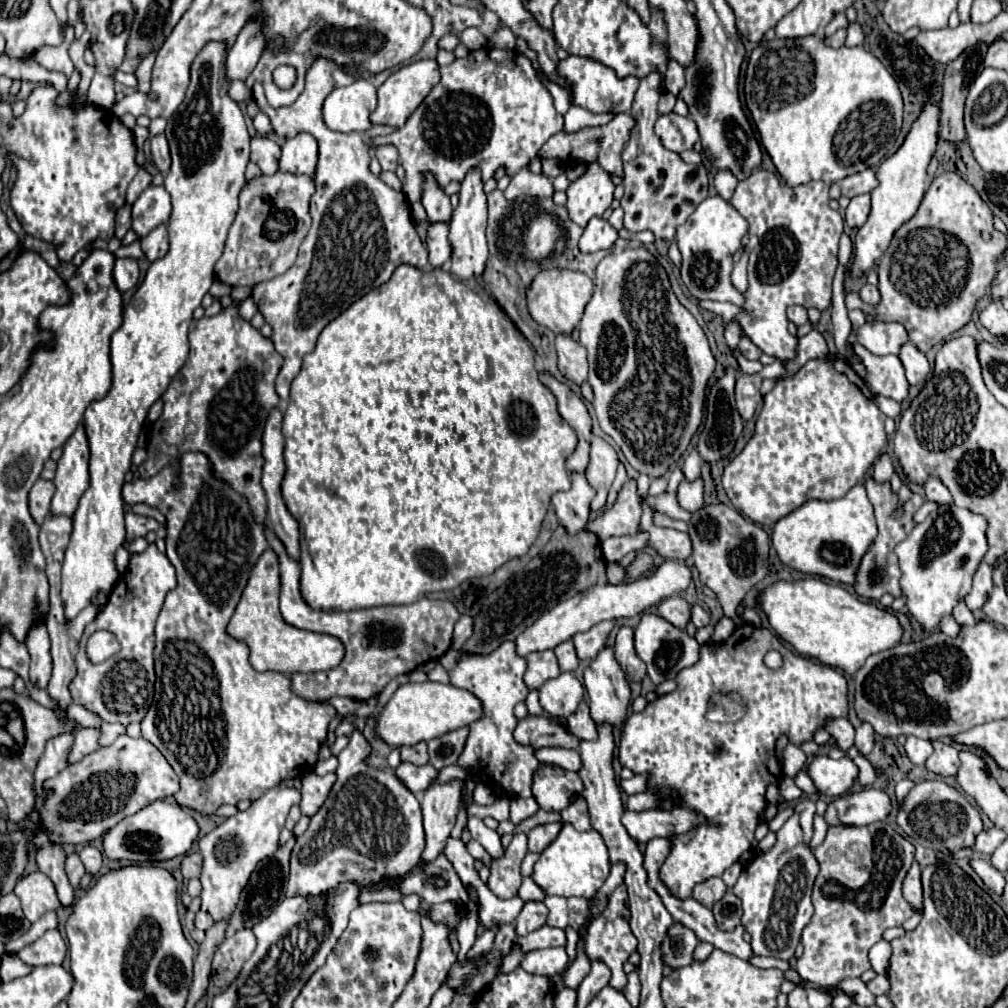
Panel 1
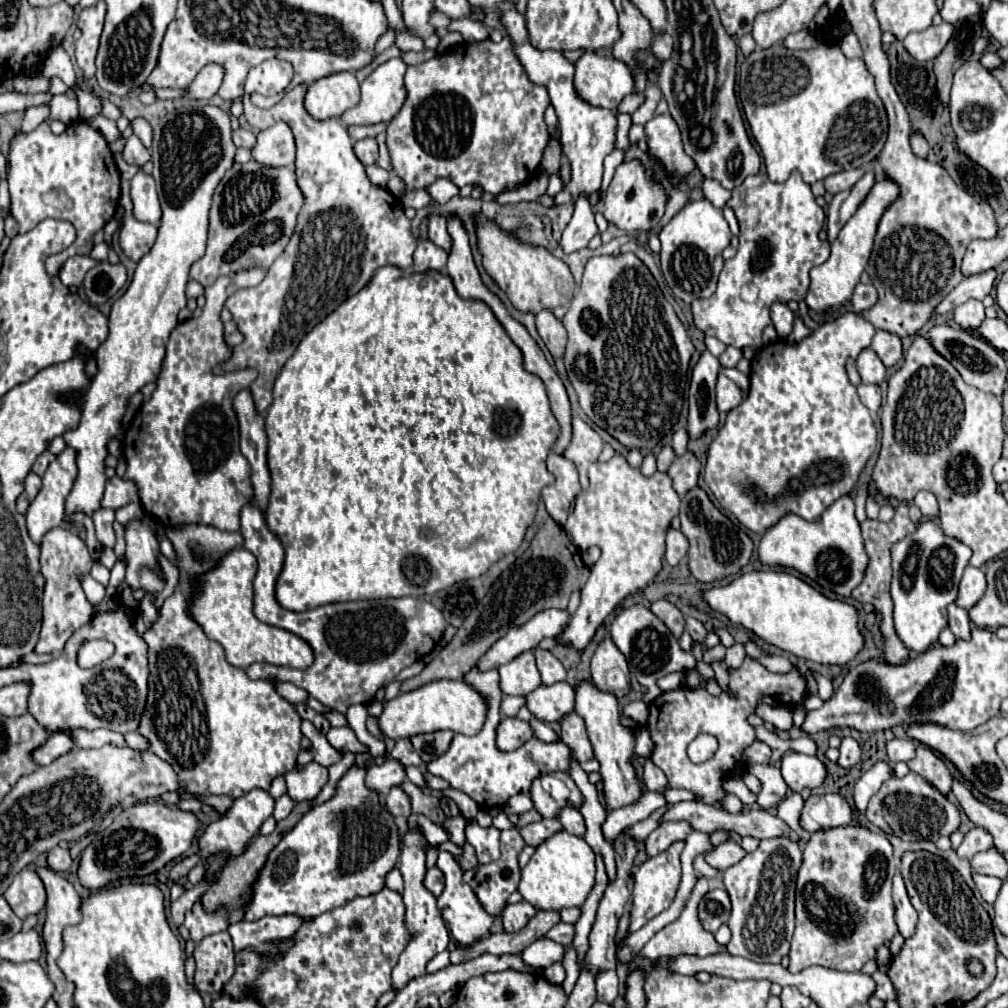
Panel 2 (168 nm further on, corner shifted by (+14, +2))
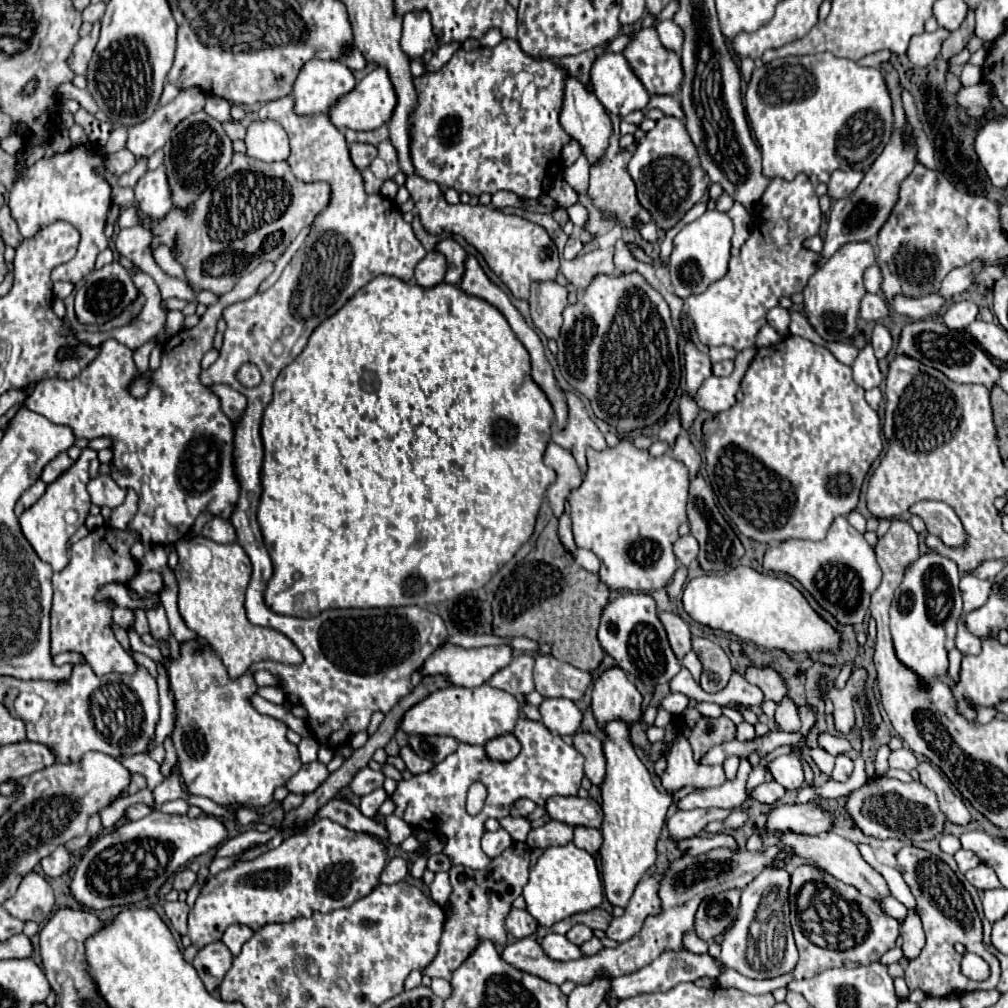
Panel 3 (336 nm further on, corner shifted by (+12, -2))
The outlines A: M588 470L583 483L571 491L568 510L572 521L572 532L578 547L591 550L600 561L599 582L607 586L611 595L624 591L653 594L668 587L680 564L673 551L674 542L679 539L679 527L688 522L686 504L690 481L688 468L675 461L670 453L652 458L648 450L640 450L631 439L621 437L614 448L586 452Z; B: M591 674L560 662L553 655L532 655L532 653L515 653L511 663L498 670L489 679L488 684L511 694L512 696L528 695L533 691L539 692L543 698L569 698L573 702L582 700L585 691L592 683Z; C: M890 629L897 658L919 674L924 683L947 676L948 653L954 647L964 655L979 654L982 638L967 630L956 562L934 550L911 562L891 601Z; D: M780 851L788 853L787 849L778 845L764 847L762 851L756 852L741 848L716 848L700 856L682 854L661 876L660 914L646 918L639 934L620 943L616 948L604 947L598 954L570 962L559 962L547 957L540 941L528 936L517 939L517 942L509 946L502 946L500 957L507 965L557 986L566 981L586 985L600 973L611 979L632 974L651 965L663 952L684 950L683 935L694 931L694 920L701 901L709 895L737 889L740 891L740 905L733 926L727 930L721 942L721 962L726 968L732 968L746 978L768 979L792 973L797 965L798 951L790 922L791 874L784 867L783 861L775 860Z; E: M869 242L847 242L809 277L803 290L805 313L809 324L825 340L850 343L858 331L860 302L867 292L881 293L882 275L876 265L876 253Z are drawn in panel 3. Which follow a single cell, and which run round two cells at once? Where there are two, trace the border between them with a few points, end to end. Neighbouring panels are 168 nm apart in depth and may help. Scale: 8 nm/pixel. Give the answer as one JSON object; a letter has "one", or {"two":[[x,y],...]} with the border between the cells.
{"A":"one","B":{"two":[[535,656],[533,667],[535,690]]},"C":{"two":[[963,617],[957,622],[954,639],[955,646]]},"D":{"two":[[783,867],[776,864],[767,865],[740,891]]},"E":{"two":[[875,265],[871,265],[862,275],[865,287]]}}

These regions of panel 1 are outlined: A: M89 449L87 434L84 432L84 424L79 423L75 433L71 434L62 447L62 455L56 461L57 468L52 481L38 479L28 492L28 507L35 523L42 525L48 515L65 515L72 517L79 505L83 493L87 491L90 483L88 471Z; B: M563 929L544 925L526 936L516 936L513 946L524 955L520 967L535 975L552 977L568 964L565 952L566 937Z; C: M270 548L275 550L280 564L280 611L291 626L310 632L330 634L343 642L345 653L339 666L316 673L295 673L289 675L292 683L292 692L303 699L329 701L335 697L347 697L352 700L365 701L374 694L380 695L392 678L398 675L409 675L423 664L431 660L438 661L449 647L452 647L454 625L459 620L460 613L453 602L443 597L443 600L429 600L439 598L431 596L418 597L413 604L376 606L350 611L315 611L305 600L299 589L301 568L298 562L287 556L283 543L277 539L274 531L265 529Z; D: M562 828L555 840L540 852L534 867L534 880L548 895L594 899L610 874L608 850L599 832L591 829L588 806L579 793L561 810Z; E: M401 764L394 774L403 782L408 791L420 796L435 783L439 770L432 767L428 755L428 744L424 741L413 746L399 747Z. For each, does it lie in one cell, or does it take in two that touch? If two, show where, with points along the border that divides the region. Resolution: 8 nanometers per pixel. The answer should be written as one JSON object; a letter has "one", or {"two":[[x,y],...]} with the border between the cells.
{"A":{"two":[[52,481],[55,490],[50,502],[50,514]]},"B":{"two":[[563,947],[542,947],[526,951],[523,954]]},"C":"one","D":{"two":[[562,823],[568,821],[580,831],[590,829]]},"E":{"two":[[402,762],[408,761],[415,764],[429,763]]}}

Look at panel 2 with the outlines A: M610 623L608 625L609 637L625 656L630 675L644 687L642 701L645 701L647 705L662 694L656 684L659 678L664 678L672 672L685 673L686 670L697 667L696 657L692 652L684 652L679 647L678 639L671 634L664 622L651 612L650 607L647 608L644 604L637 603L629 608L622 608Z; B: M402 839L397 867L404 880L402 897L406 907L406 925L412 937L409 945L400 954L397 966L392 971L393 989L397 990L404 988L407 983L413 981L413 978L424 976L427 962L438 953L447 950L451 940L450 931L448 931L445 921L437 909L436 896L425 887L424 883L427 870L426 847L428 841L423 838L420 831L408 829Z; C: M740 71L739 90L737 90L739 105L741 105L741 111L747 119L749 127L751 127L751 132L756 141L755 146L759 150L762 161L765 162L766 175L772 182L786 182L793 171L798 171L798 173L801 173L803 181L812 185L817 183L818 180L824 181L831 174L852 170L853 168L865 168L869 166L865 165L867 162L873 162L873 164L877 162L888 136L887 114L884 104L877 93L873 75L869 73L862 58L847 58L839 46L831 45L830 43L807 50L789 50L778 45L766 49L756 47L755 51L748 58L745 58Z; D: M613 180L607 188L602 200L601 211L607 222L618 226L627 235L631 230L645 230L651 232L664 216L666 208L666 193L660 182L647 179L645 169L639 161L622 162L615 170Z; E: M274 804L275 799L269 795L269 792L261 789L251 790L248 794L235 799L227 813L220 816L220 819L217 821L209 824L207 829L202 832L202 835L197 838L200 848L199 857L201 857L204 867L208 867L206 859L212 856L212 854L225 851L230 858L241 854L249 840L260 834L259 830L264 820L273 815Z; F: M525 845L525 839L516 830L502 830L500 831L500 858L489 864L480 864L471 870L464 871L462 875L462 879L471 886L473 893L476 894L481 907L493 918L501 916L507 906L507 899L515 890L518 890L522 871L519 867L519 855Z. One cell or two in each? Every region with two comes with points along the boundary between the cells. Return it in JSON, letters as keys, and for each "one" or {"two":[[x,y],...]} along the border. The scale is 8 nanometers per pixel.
{"A":"one","B":"one","C":"one","D":"one","E":"one","F":"one"}

